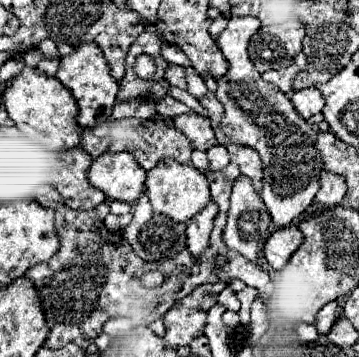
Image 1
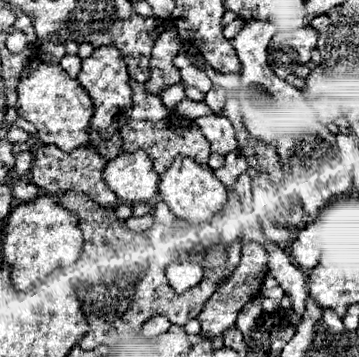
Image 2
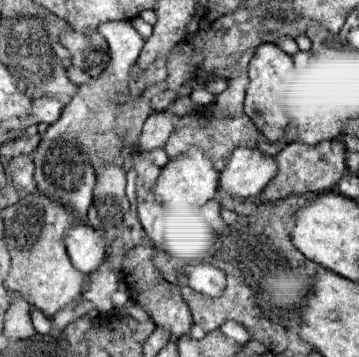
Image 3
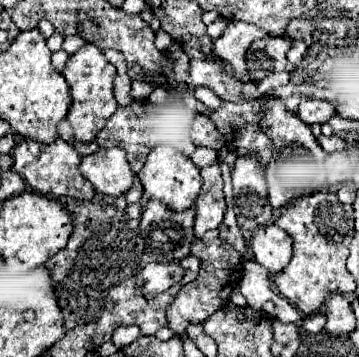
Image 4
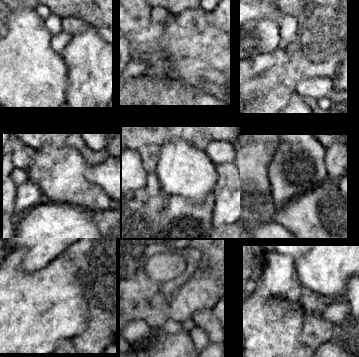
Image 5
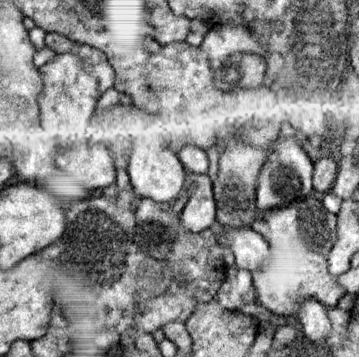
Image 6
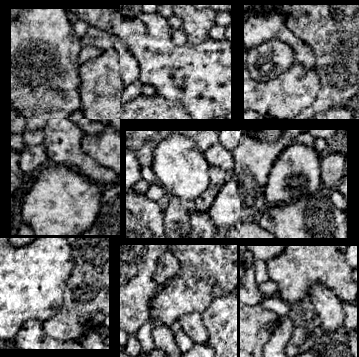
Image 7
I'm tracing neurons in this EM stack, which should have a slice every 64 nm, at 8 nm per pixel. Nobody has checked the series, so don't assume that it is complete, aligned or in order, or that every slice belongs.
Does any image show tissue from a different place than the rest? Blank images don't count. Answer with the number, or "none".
none

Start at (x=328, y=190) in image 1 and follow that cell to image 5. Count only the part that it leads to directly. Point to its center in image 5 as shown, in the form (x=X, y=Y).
(x=337, y=158)

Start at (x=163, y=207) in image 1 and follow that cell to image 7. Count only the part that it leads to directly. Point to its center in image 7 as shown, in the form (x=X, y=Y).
(x=181, y=169)

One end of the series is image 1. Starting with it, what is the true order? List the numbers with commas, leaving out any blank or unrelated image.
1, 2, 3, 4, 5, 6, 7

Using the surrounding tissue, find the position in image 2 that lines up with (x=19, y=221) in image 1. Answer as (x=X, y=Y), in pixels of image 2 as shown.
(x=37, y=224)

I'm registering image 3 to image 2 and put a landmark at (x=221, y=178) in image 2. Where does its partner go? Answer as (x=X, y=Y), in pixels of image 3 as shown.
(x=155, y=175)

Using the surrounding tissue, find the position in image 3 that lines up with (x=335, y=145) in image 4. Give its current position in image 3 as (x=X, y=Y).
(x=23, y=145)

